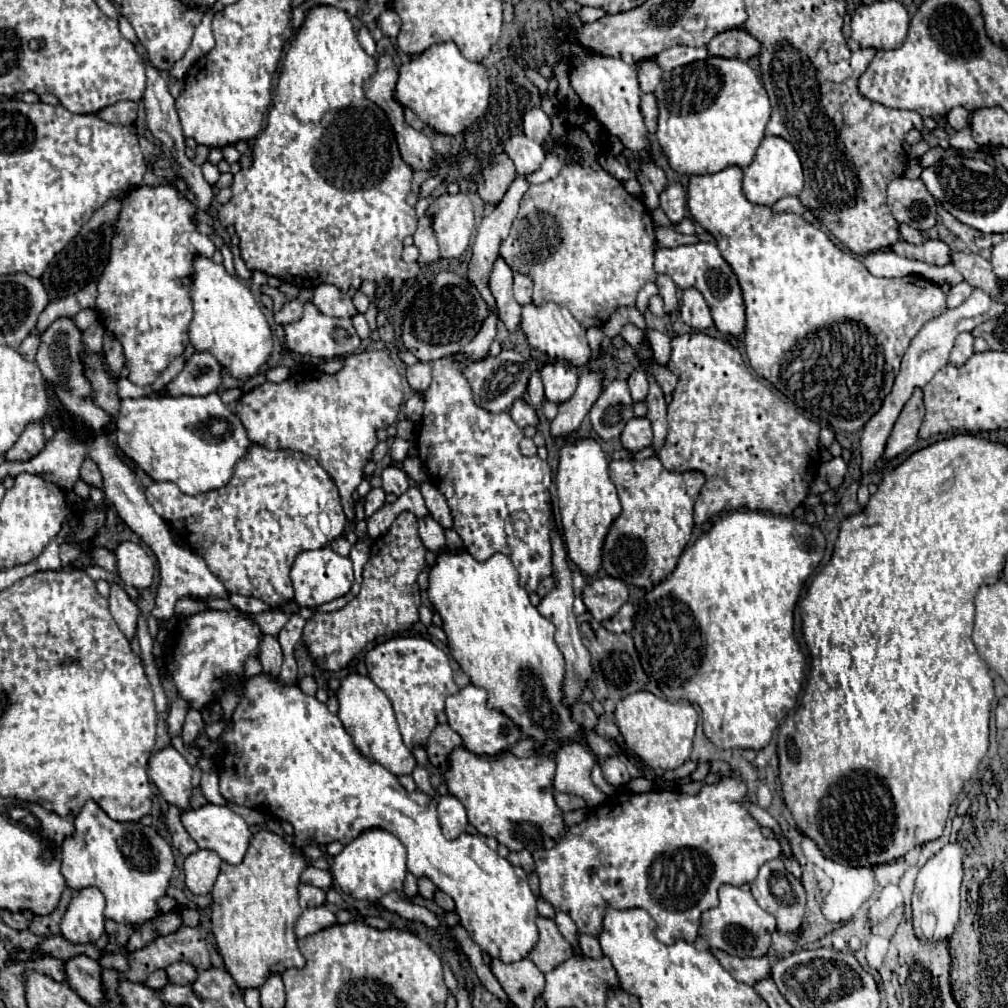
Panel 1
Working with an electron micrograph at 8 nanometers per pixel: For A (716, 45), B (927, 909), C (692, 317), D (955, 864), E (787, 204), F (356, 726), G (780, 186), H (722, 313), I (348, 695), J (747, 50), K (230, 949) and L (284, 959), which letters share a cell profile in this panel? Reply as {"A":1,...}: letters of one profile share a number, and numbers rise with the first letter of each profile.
{"A":1,"B":2,"C":3,"D":2,"E":4,"F":5,"G":6,"H":7,"I":5,"J":1,"K":8,"L":8}

